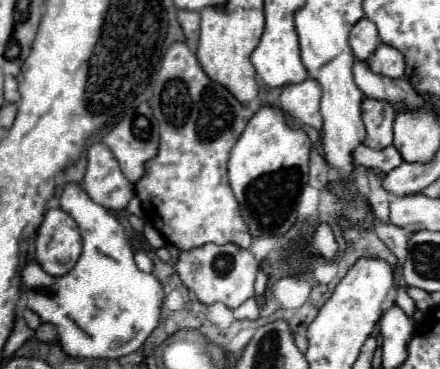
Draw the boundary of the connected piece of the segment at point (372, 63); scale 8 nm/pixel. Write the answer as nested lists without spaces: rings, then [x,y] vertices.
[[[379,44],[379,48],[373,54],[373,60],[369,58],[369,68],[389,78],[403,78],[407,70],[405,56],[397,48],[387,44]]]

